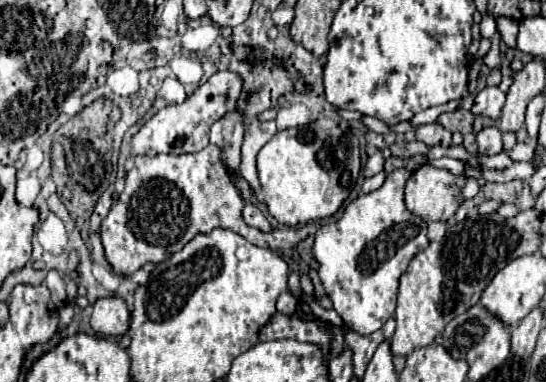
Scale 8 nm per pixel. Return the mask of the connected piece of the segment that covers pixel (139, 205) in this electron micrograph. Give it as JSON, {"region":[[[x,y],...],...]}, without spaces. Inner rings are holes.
{"region":[[[209,144],[197,154],[159,154],[155,158],[137,156],[133,170],[127,174],[125,190],[119,194],[117,202],[101,224],[105,256],[115,274],[131,276],[147,262],[165,262],[195,234],[209,234],[213,228],[229,228],[255,246],[283,254],[289,254],[299,240],[317,231],[314,223],[305,224],[303,228],[277,228],[271,232],[255,230],[241,218],[245,204],[247,202],[235,184],[235,174],[227,170],[221,148],[215,144]]]}

